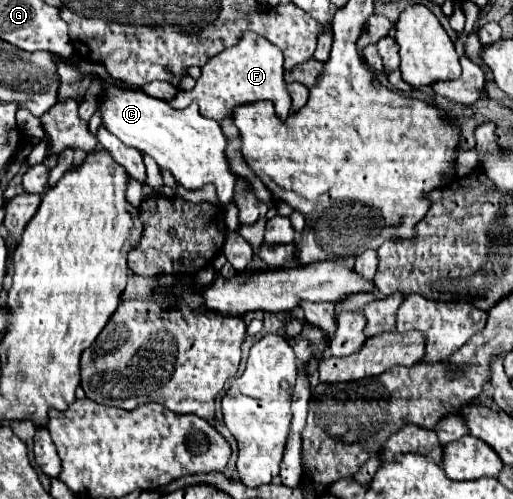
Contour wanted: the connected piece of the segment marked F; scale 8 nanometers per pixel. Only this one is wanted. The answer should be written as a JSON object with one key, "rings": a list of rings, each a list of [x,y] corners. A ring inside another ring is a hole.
{"rings":[[[247,31],[239,39],[239,43],[223,49],[219,55],[211,57],[201,67],[201,77],[197,79],[197,83],[191,91],[177,91],[175,99],[169,103],[177,109],[197,103],[203,117],[221,121],[223,117],[229,117],[237,105],[261,101],[261,99],[273,101],[279,117],[289,115],[291,99],[289,99],[285,81],[283,81],[283,53],[275,45],[271,45],[265,37],[261,37],[253,31]]]}

